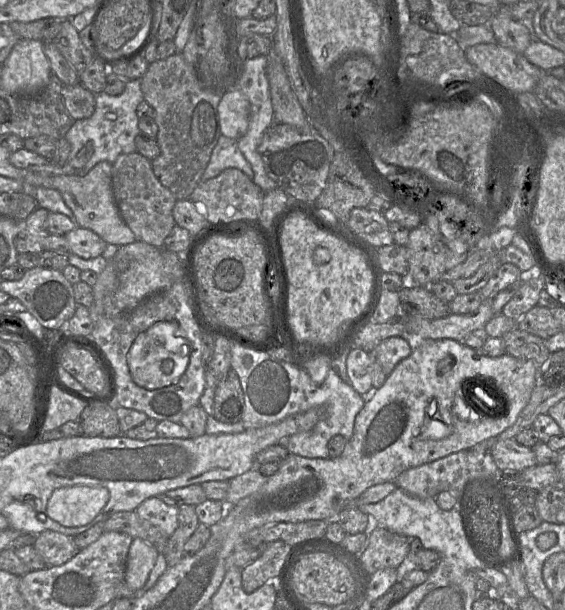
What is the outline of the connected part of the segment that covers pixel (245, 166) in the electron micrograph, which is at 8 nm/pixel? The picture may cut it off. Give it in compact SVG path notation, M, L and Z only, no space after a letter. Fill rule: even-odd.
M221 135L211 153L201 181L214 178L227 168L237 168L251 180L254 178L252 167L238 148L237 140Z

